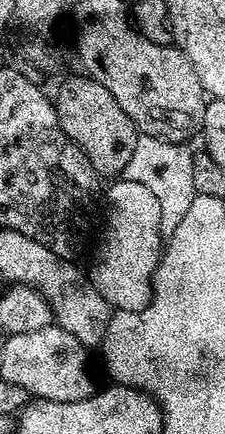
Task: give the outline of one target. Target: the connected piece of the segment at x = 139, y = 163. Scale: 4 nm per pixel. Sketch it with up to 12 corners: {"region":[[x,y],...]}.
{"region":[[140,136],[123,174],[154,192],[163,239],[196,196],[194,152]]}

